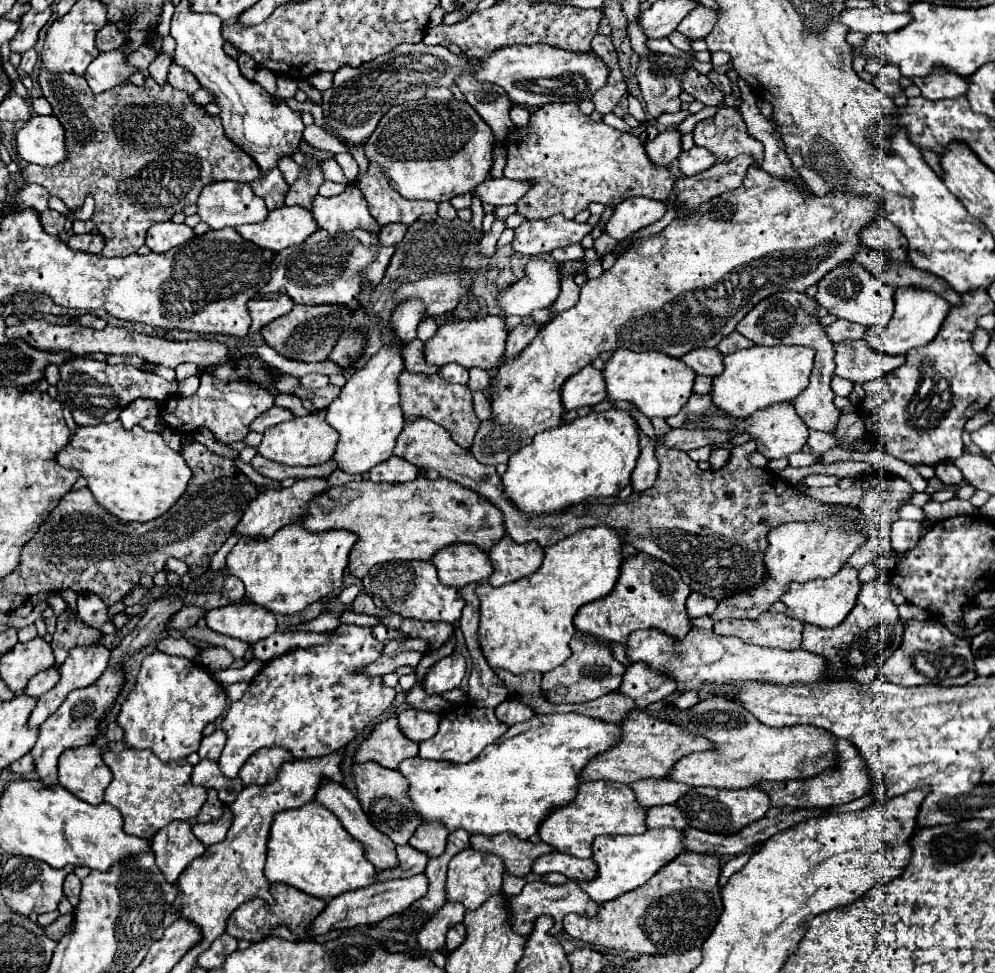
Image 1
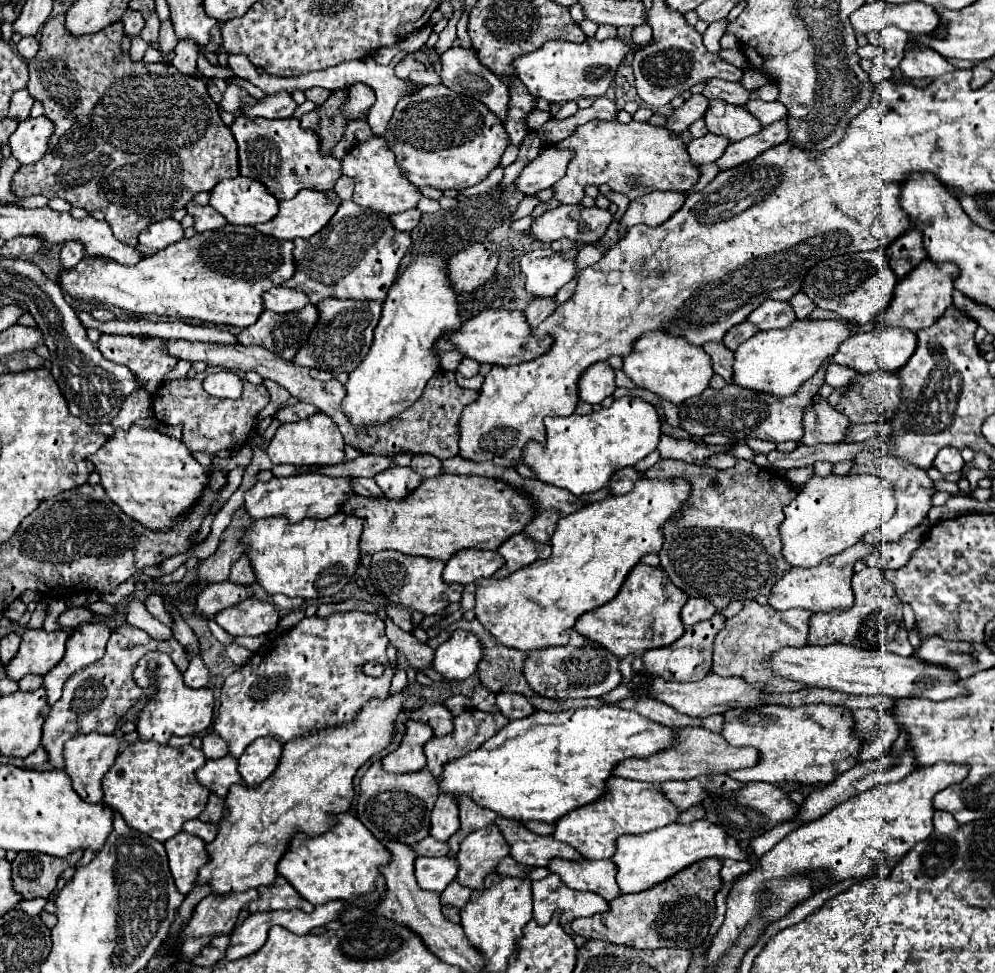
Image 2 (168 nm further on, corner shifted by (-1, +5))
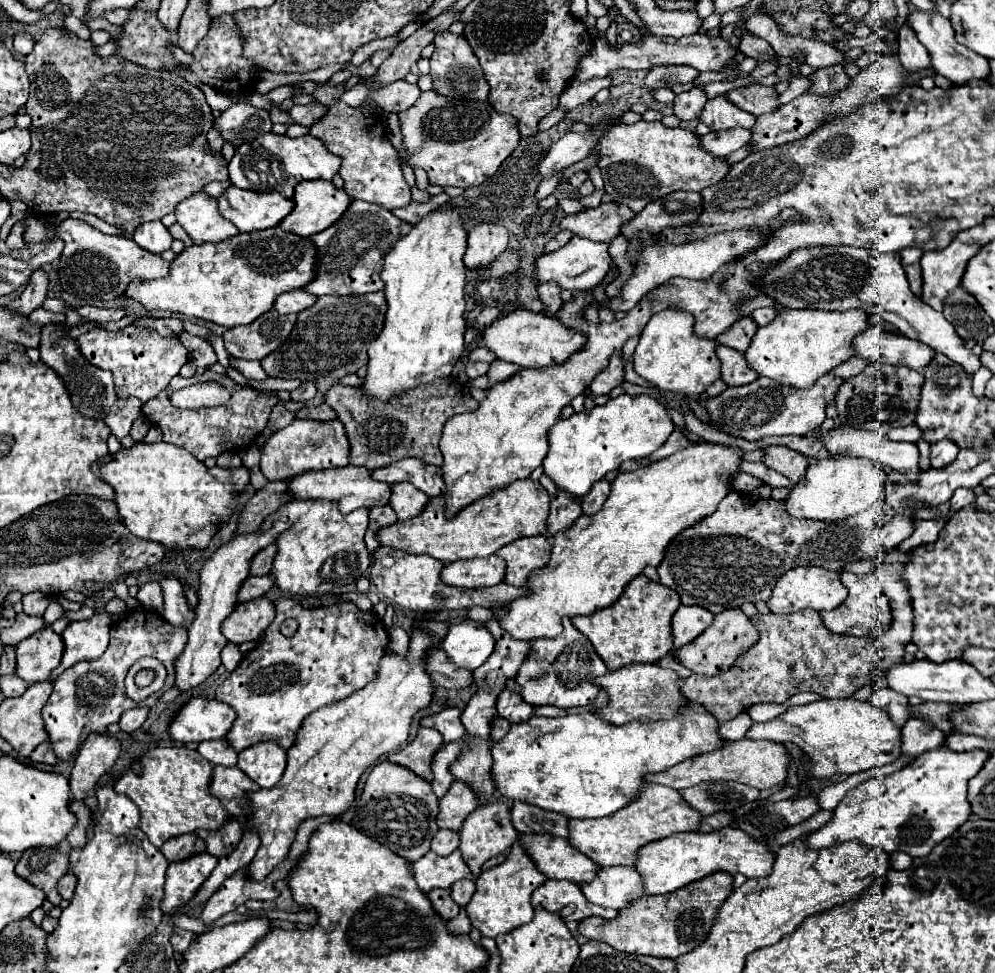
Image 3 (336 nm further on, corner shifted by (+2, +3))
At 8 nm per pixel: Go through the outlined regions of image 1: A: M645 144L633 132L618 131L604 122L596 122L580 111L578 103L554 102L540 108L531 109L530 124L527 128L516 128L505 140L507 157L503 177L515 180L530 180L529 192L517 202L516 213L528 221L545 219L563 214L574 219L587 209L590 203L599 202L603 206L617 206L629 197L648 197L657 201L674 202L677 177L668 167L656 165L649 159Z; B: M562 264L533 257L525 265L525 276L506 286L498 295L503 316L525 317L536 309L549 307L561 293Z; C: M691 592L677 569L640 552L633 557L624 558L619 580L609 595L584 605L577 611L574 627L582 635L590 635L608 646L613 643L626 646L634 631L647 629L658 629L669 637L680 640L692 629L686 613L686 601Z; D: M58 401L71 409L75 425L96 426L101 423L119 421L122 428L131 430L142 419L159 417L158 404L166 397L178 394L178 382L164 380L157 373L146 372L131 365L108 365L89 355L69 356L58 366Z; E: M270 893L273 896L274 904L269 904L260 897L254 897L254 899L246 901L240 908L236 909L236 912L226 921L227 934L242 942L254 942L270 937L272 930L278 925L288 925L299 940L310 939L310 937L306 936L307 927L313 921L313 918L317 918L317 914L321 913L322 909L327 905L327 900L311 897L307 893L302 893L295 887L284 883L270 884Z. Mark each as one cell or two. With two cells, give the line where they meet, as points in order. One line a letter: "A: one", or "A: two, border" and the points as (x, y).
A: one
B: one
C: one
D: two, border (158, 402), (147, 397), (137, 397), (119, 413), (118, 419)
E: one

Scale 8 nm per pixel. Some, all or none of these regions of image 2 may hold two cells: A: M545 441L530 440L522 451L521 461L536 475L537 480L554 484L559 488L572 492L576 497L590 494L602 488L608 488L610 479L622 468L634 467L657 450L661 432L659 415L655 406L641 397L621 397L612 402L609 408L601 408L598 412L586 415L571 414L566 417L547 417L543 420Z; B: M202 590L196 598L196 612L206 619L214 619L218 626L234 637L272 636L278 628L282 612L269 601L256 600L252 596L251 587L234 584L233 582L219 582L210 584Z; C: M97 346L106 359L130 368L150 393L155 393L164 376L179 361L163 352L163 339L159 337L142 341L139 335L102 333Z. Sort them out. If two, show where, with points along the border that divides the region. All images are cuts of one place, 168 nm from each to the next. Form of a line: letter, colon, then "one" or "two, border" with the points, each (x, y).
A: one
B: two, border (251, 597), (246, 597), (233, 605), (229, 605), (212, 618)
C: one

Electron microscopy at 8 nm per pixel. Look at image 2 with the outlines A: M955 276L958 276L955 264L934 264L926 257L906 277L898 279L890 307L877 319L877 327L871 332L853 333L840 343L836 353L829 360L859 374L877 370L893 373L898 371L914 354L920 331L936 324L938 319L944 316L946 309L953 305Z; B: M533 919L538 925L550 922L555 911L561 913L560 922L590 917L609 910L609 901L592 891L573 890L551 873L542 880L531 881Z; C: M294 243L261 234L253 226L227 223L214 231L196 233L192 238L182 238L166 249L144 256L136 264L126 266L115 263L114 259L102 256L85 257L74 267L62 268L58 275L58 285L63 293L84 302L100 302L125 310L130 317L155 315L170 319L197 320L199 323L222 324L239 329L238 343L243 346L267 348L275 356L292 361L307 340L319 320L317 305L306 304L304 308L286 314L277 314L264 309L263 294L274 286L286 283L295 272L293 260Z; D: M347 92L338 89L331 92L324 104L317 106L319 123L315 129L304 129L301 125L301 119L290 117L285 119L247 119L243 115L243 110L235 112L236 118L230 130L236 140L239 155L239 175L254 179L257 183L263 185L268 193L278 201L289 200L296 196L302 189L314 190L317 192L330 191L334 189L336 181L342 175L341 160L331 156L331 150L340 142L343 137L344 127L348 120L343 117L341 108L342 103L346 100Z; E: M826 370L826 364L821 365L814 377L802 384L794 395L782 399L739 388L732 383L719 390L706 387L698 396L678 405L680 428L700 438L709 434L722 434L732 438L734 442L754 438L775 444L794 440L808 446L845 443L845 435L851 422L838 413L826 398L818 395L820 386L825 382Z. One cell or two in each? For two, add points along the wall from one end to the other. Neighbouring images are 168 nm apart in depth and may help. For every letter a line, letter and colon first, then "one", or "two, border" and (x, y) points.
A: two, border (876, 327), (904, 327), (918, 334)
B: one
C: two, border (265, 309), (259, 314), (256, 321), (239, 330)
D: two, border (314, 129), (320, 152), (330, 155)
E: two, border (817, 394), (802, 411), (803, 434), (800, 442)

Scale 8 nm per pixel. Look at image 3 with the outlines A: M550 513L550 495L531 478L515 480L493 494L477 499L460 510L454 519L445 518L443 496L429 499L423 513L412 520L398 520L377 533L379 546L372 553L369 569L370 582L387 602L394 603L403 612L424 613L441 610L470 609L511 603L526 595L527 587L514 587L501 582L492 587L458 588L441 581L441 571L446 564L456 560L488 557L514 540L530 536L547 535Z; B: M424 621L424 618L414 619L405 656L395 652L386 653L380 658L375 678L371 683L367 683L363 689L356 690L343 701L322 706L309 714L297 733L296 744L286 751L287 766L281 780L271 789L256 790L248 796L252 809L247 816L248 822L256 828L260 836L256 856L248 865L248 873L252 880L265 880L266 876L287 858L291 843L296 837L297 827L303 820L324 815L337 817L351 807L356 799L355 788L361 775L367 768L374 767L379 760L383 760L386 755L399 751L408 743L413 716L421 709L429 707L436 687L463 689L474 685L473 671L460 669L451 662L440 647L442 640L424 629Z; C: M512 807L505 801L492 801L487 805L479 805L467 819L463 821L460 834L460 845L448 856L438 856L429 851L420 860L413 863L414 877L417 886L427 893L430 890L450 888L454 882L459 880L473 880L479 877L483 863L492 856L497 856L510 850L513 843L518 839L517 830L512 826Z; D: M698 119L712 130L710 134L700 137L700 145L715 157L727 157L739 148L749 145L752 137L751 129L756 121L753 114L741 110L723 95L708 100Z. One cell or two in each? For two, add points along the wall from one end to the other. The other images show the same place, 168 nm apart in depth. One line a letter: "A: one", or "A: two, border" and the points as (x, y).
A: two, border (380, 545), (391, 545), (411, 553), (427, 553), (445, 564)
B: two, border (439, 647), (432, 648), (424, 658), (426, 672), (436, 686)
C: two, border (458, 848), (463, 861), (475, 877)
D: two, border (750, 129), (731, 127), (729, 129), (712, 131)

